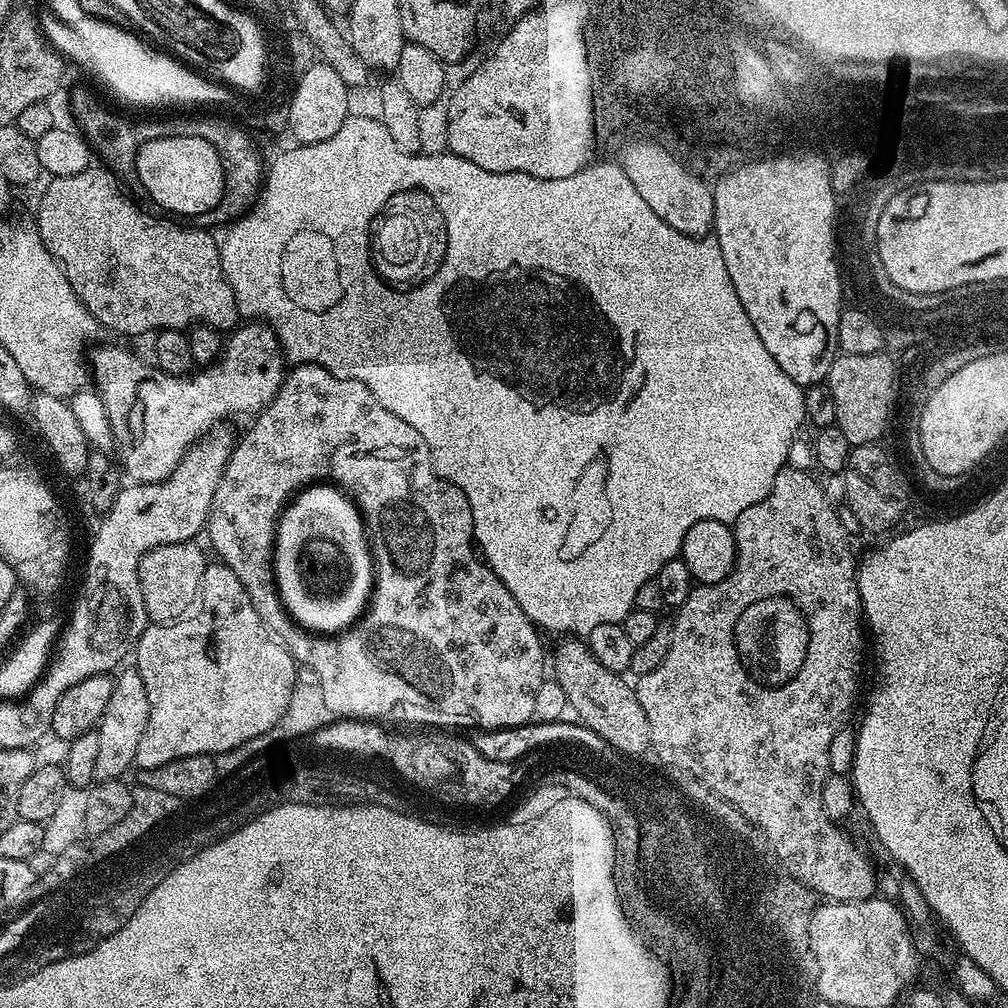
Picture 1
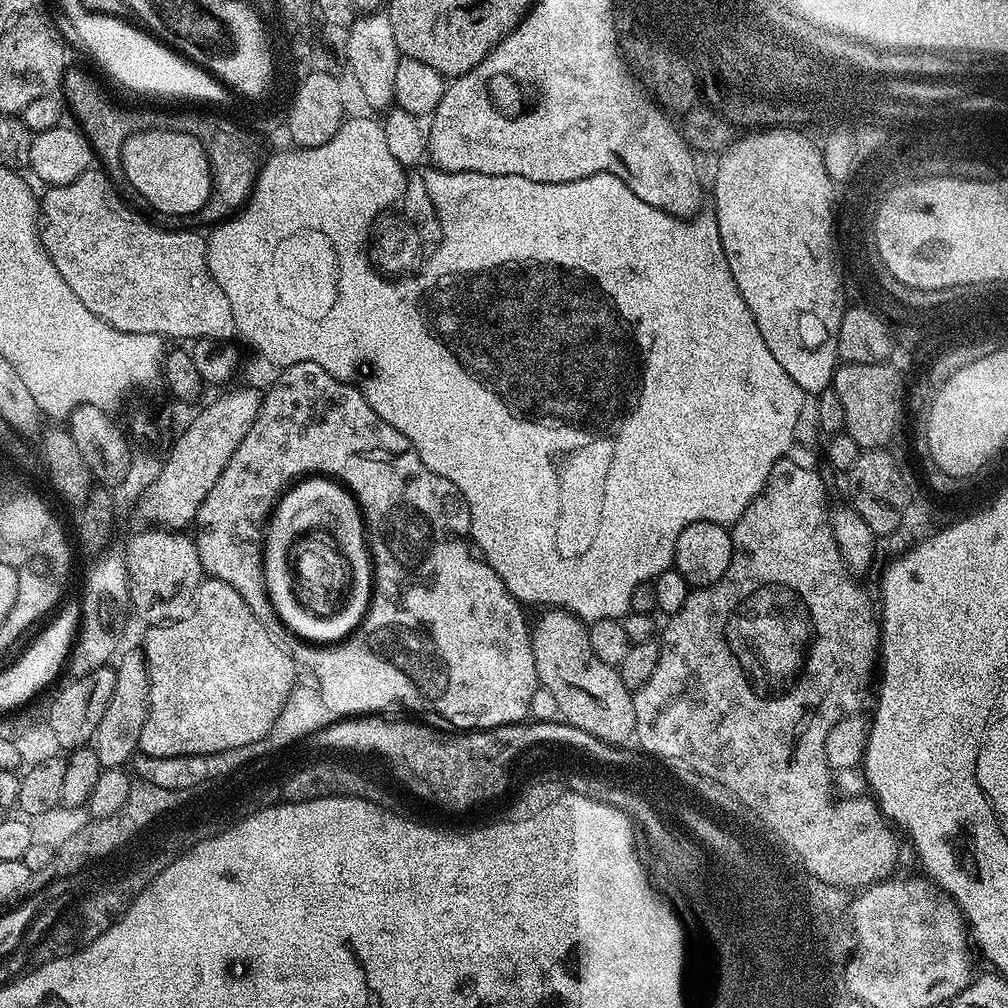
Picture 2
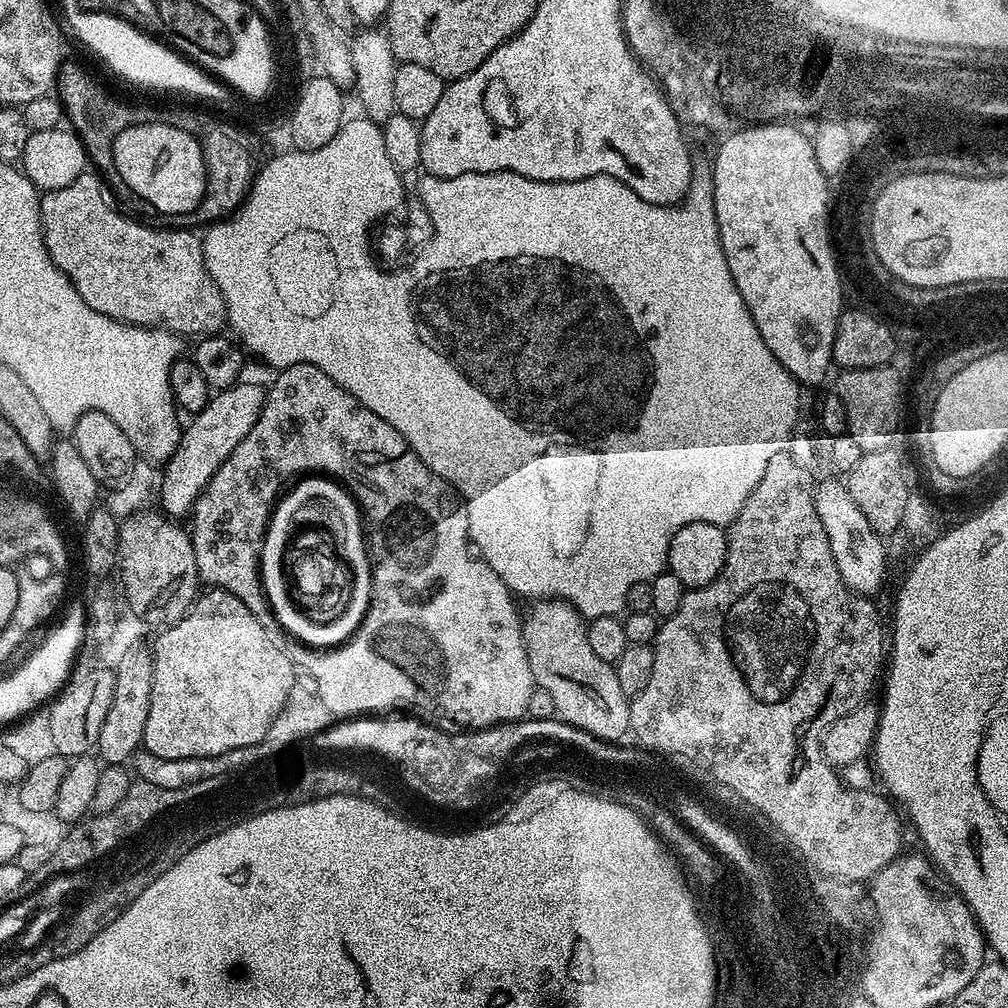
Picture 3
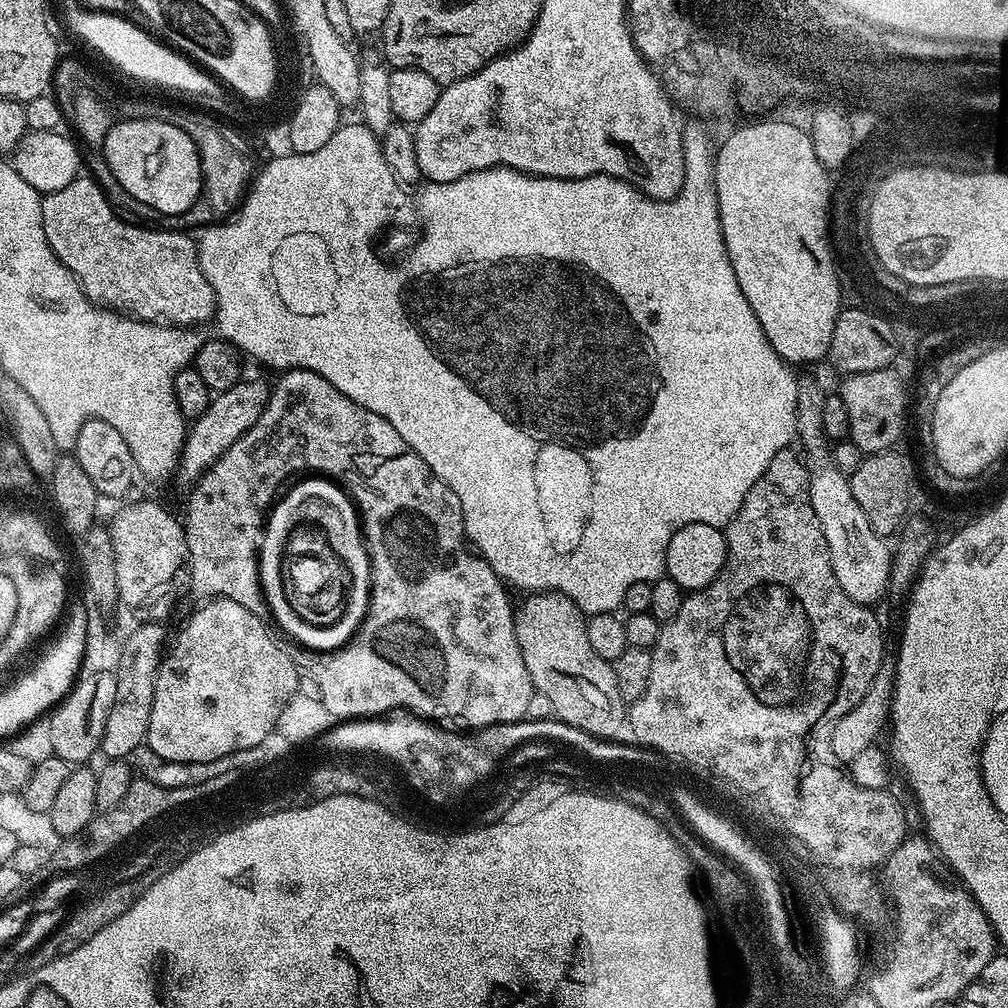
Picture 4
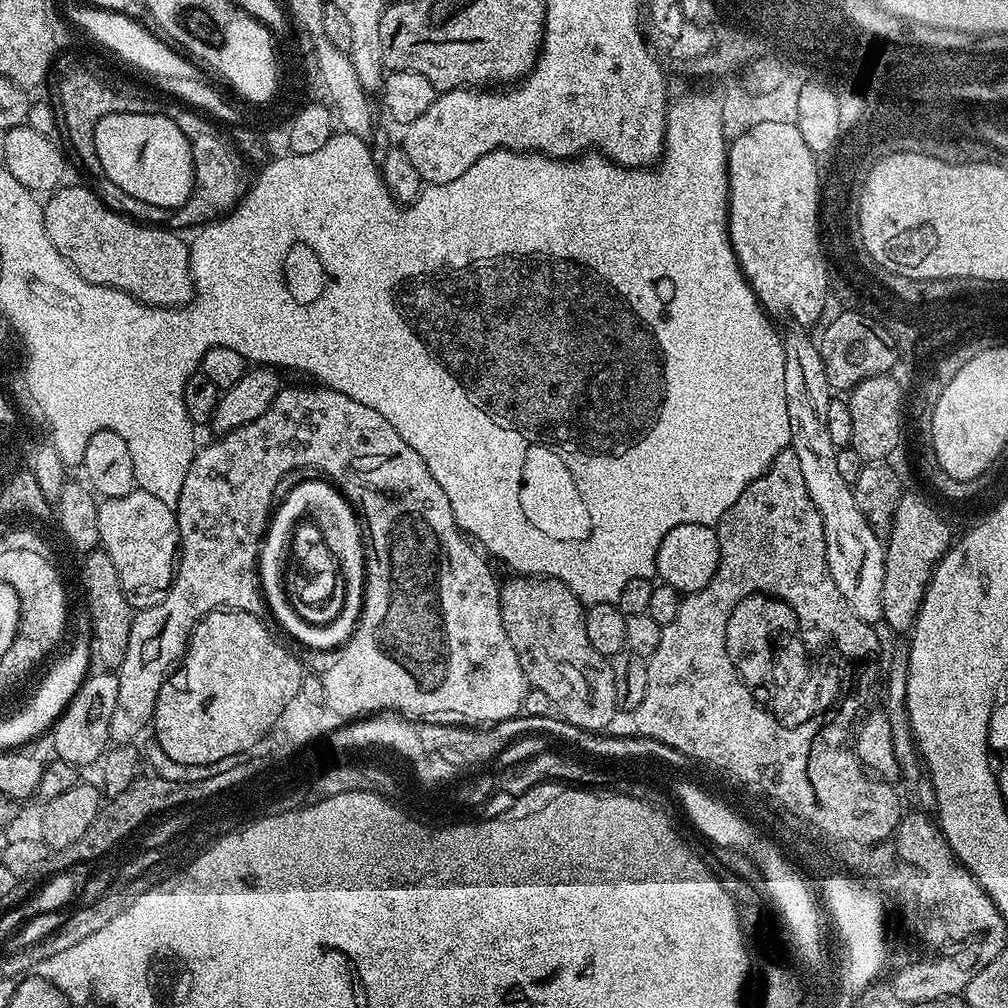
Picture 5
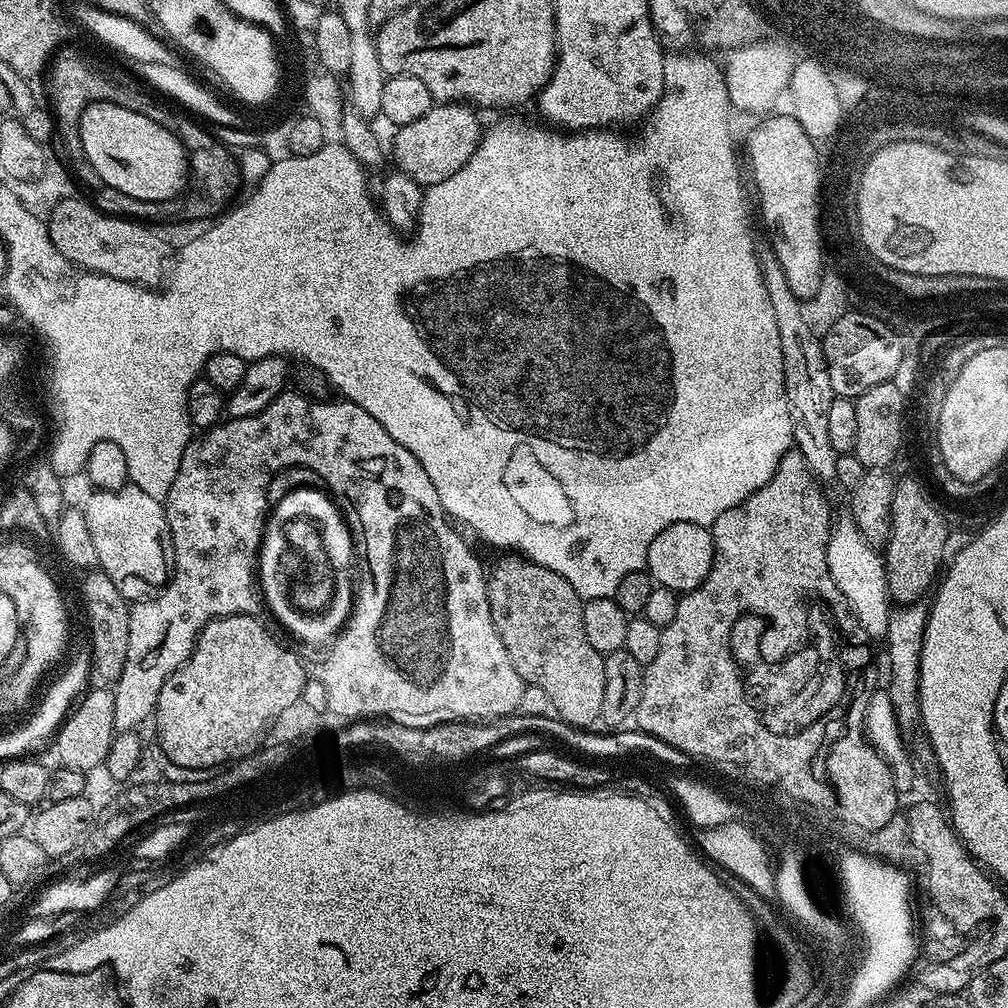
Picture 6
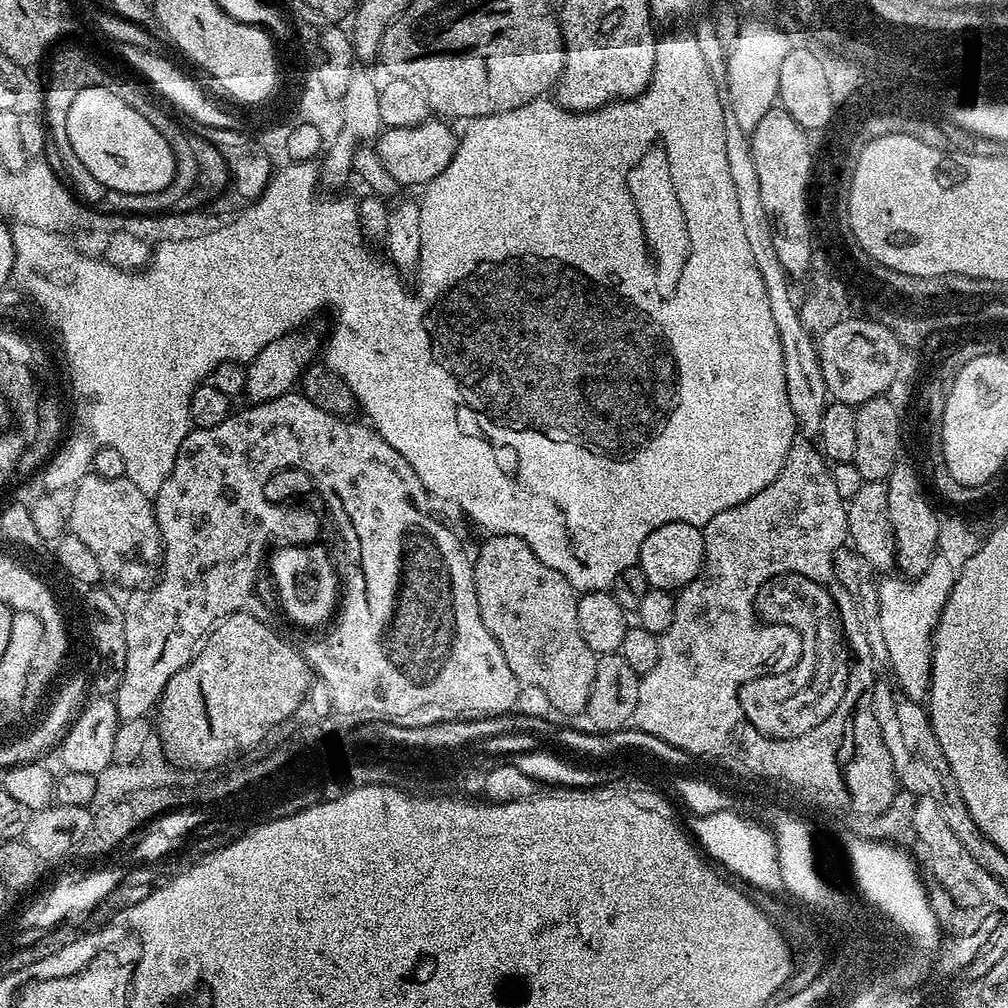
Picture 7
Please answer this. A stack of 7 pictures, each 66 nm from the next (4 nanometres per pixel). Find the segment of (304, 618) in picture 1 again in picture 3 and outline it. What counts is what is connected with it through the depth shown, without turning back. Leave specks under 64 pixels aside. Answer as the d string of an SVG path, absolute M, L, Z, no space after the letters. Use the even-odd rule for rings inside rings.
M304 478L300 485L275 505L274 524L284 528L280 536L265 535L264 549L260 552L260 574L264 586L264 592L268 596L268 602L272 605L273 617L289 632L292 636L297 636L300 642L308 646L335 646L344 643L349 636L355 632L358 625L363 622L364 615L368 609L368 601L372 594L372 574L369 565L356 562L352 564L354 569L354 582L356 582L356 594L352 598L350 610L342 616L342 620L336 622L334 628L330 628L328 634L320 628L312 628L306 624L302 616L298 616L292 608L284 608L280 604L280 588L278 588L278 558L280 552L286 554L288 544L294 534L304 530L308 536L331 536L334 533L332 528L338 528L341 537L348 536L352 532L352 511L357 511L358 505L351 495L335 479L332 478ZM285 499L285 500L284 500ZM284 500L284 501L283 501ZM340 526L340 528L338 527ZM344 535L344 536L343 536ZM305 640L305 641L304 641Z

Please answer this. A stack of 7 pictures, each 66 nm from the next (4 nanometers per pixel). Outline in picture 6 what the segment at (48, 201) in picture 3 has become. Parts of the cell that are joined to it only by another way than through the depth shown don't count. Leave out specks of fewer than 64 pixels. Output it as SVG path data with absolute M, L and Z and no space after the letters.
M71 198L58 201L47 213L46 223L48 236L57 250L71 264L85 272L118 278L141 286L156 286L165 279L170 249L147 223L121 215L108 215L100 212L87 199L84 201Z

